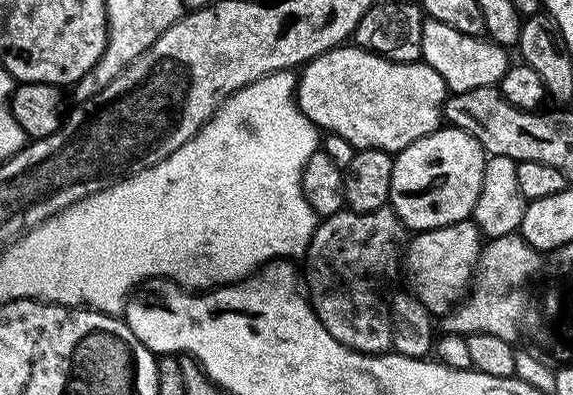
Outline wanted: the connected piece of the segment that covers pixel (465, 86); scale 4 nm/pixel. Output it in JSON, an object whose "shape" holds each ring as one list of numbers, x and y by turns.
{"shape":[[427,19,421,27,422,64,433,67,433,71,441,75,452,94,473,91,477,87,498,86,499,80,507,74,509,68,507,53,504,46,496,45,490,39,461,35,461,31,447,26,446,23]]}

